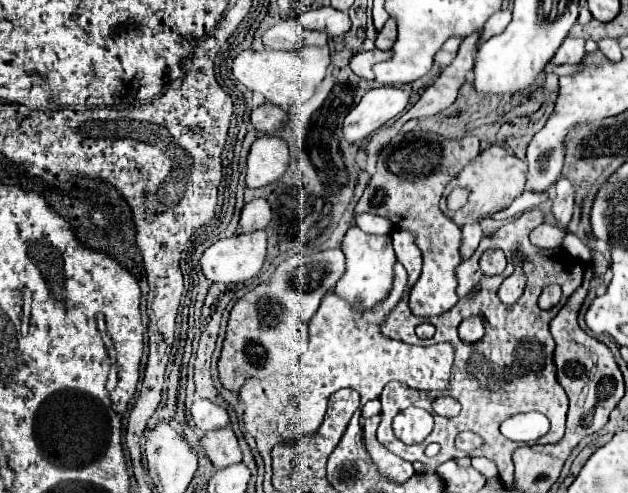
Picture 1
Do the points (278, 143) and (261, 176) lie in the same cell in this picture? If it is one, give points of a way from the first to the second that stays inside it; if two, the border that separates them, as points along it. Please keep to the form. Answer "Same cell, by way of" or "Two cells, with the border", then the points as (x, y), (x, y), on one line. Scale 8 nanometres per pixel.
Same cell, by way of (269, 159)

